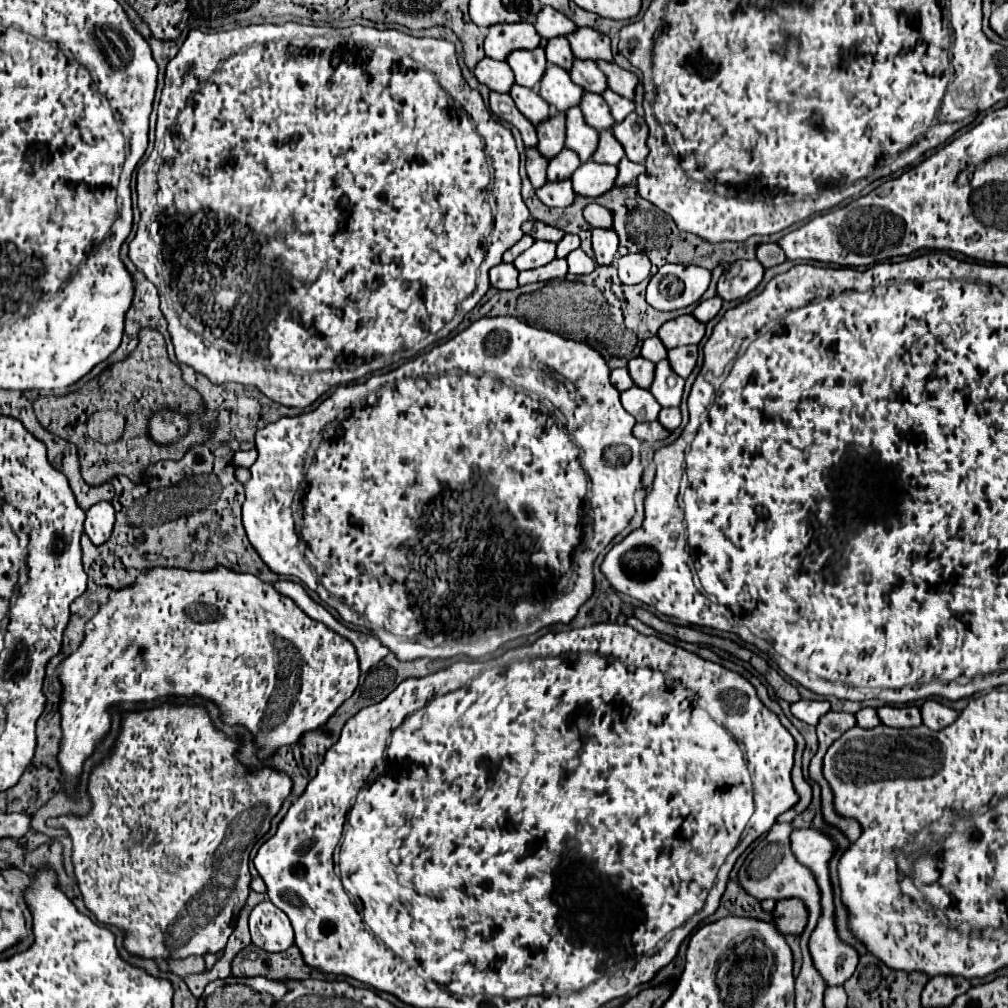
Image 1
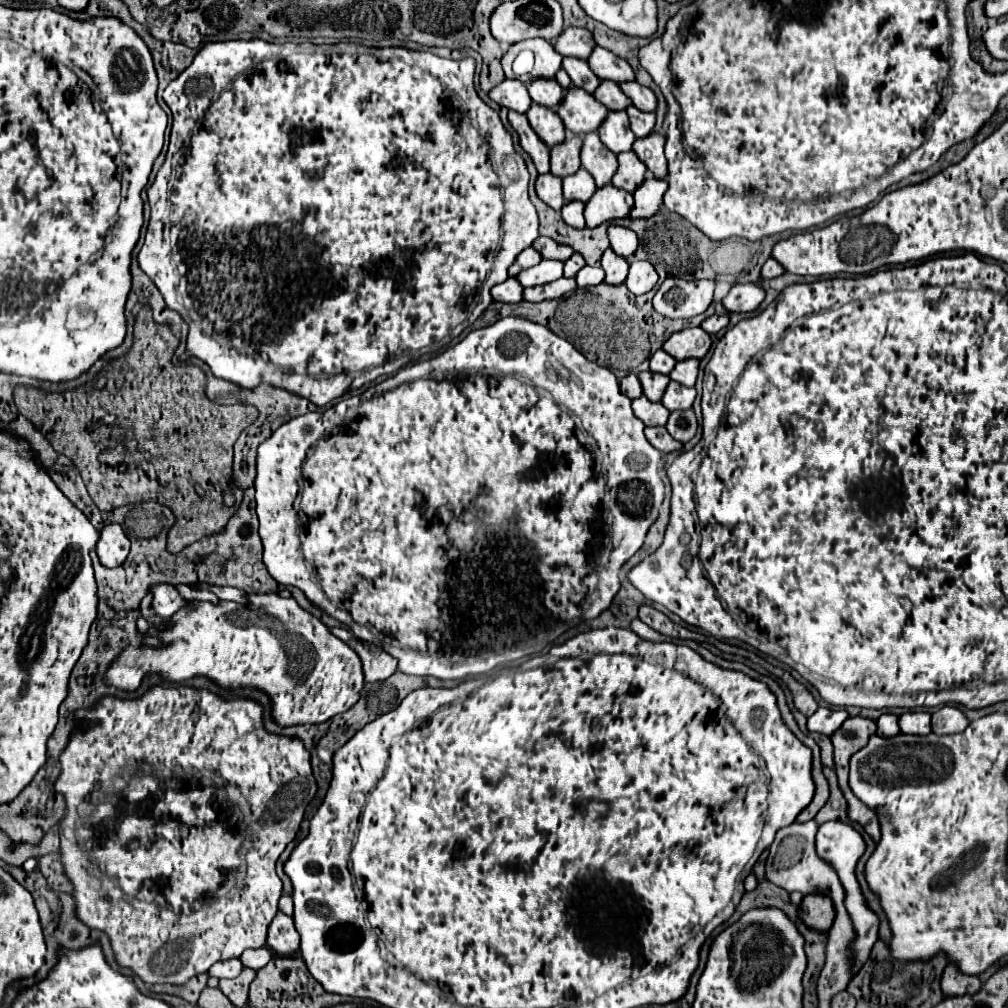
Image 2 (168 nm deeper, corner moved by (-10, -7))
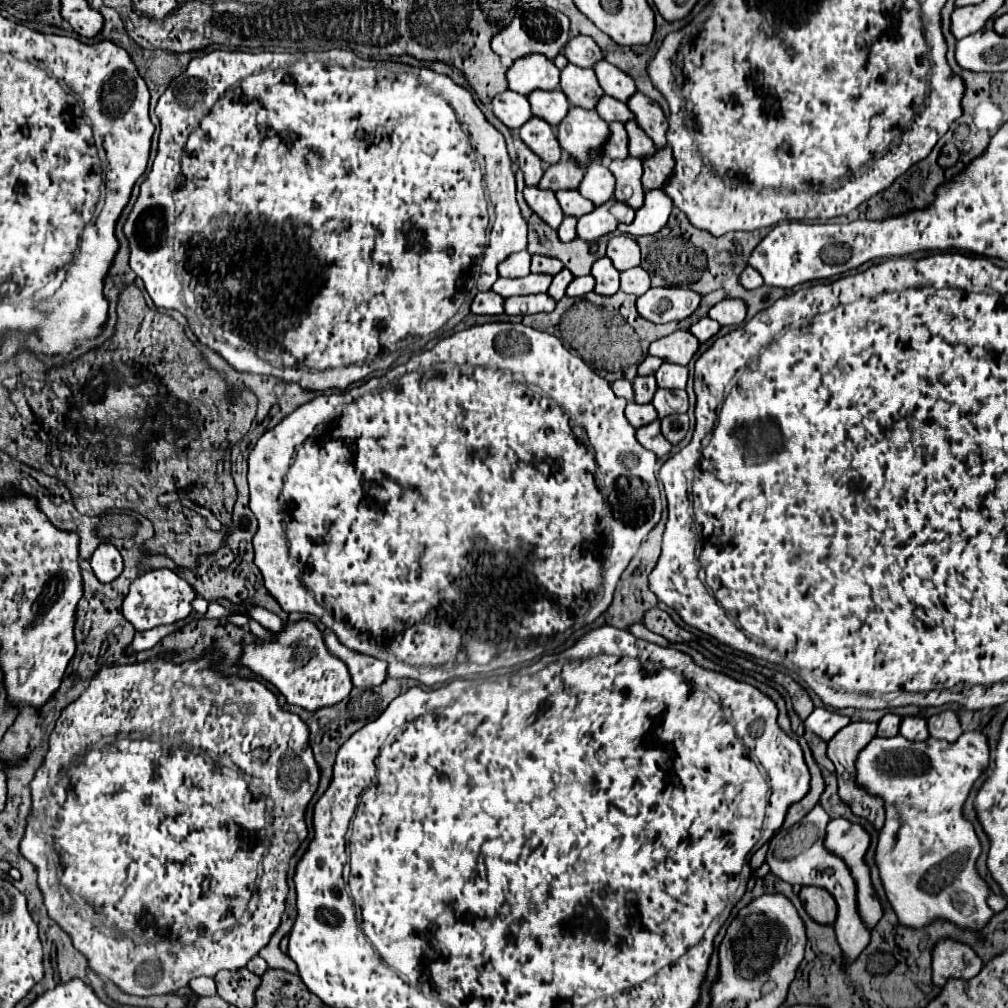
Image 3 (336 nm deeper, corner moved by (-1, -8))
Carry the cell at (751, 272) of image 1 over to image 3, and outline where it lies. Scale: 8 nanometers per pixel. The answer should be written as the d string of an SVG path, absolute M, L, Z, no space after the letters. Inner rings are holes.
M723 298L709 310L709 316L721 326L737 326L743 324L747 316L747 306L739 298Z

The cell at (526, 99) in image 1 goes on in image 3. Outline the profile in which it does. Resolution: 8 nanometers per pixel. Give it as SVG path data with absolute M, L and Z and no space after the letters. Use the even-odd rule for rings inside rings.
M529 118L521 128L519 128L521 140L535 152L539 158L547 164L555 164L561 160L561 146L555 138L555 132L543 118Z

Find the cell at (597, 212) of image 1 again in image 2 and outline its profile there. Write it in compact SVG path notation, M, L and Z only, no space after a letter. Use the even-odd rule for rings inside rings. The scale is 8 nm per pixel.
M610 225L610 229L608 229L608 239L610 239L612 251L614 251L616 255L620 255L620 257L626 257L626 259L630 259L630 257L636 253L638 245L640 245L638 235L636 235L632 229L620 227L620 225Z

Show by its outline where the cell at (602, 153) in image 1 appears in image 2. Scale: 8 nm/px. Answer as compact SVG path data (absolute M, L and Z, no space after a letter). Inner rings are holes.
M626 151L618 155L618 171L612 179L612 185L618 189L624 189L628 193L634 193L646 179L646 167L636 157L634 151Z

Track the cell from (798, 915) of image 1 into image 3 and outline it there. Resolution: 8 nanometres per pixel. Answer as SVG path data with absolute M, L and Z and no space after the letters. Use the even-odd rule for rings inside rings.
M807 886L807 888L801 888L799 898L801 898L807 914L817 924L833 924L835 922L837 906L835 906L835 900L831 898L831 894L823 892L815 886Z

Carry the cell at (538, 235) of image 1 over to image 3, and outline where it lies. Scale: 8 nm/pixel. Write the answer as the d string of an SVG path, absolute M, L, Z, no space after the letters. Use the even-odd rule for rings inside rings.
M533 254L531 256L531 272L543 272L543 274L557 274L563 270L563 262L559 262L557 258L549 258L549 256L539 256Z

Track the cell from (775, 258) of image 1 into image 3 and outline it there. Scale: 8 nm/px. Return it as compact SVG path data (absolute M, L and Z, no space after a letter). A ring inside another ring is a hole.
M747 266L745 270L743 270L743 274L741 274L741 280L739 280L745 288L749 288L749 290L753 290L753 288L759 288L761 284L763 284L763 278L761 278L761 274L757 272L757 270L753 270L751 266Z

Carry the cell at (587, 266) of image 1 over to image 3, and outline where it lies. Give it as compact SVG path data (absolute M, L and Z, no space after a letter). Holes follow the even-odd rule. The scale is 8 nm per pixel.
M587 274L587 276L577 276L577 278L573 278L573 282L567 286L567 296L579 298L579 296L591 292L593 286L595 286L595 278L591 278L591 274Z

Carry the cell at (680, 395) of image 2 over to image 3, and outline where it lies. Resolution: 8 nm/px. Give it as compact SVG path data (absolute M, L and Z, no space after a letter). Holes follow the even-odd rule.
M659 388L651 402L659 414L659 418L675 412L687 412L687 392L685 390L665 390Z

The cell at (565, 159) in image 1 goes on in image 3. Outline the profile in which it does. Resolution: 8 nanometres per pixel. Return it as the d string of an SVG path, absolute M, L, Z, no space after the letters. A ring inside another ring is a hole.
M559 190L555 196L557 196L563 212L569 216L581 218L583 214L587 214L595 208L595 204L591 204L587 198L583 198L577 190Z

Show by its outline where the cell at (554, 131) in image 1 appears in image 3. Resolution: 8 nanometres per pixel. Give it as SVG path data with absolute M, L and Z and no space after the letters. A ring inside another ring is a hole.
M565 156L561 158L557 164L551 164L545 168L545 174L539 182L539 188L547 188L547 190L571 190L571 188L577 188L579 182L583 178L583 168L581 164L571 158L571 156Z

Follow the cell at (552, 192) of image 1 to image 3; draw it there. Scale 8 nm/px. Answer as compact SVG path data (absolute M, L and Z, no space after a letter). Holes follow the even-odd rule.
M565 216L563 218L563 222L561 222L561 226L559 226L559 238L563 240L563 242L569 242L569 240L573 240L575 236L577 236L577 232L575 232L575 224L577 224L577 218L575 216Z

